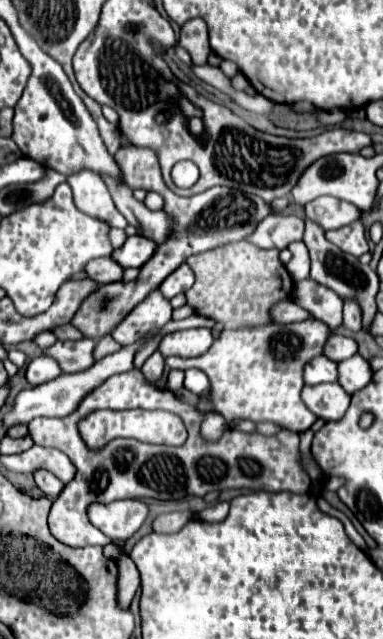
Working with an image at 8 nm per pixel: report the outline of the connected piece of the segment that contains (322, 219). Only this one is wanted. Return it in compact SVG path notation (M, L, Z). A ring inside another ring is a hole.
M333 196L315 198L305 206L305 218L319 224L323 230L335 230L355 222L361 216L361 210L353 204L347 204Z

